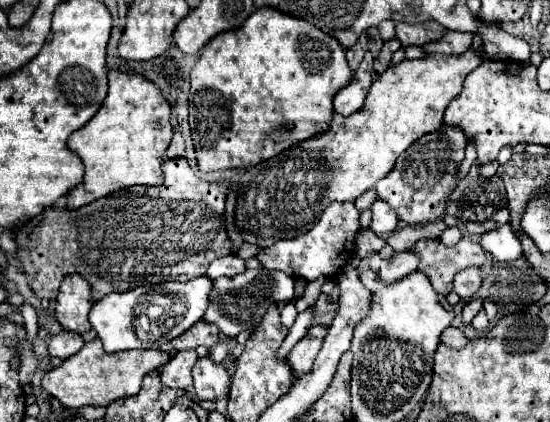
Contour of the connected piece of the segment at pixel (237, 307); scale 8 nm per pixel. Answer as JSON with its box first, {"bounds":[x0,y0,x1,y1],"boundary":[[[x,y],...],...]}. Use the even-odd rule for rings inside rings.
{"bounds":[203,268,293,338],"boundary":[[[267,268],[245,270],[243,274],[237,274],[231,278],[223,276],[215,280],[215,292],[211,292],[211,304],[203,320],[217,324],[225,336],[233,338],[241,330],[257,326],[271,304],[291,302],[291,300],[293,300],[293,278],[287,276],[285,272],[267,270]]]}

